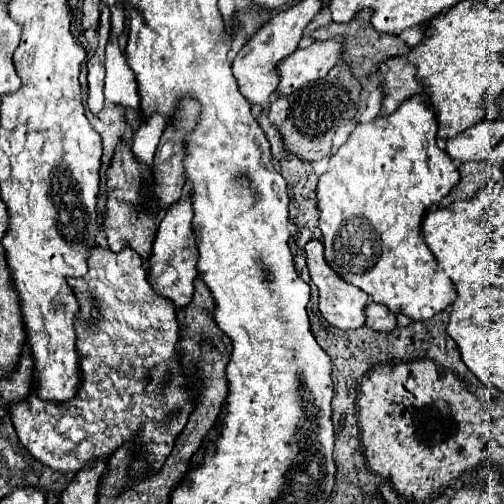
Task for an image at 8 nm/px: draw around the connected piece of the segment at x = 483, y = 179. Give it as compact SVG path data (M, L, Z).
M487 161L481 163L461 163L459 165L459 173L461 179L459 183L451 189L451 193L439 201L439 207L447 207L453 201L461 201L461 199L469 199L473 197L481 187L485 187L485 183L489 183L489 169L487 169Z

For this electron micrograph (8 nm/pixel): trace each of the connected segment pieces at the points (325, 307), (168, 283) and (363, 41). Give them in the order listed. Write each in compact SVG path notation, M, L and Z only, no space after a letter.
M309 241L305 245L305 255L307 255L307 269L311 275L311 281L317 285L319 289L319 311L323 315L323 319L337 327L337 329L357 329L363 327L365 323L365 303L369 301L369 295L365 295L359 287L353 287L349 283L345 283L343 279L339 279L339 275L335 275L335 271L325 263L323 259L323 243L321 241Z
M189 197L173 203L157 231L157 237L153 241L151 249L151 259L149 259L149 275L147 281L149 285L163 297L171 299L177 309L185 307L191 303L193 297L193 281L197 277L197 245L195 245L195 235L191 229L191 219L193 219L193 209Z
M361 9L361 11L353 17L353 21L349 21L349 23L345 23L345 25L331 21L329 25L325 25L325 27L321 27L321 29L315 29L315 31L311 33L311 37L313 37L315 41L327 41L327 39L331 39L331 37L335 37L335 35L341 35L341 37L343 37L343 55L341 55L341 59L343 59L345 65L349 65L349 69L353 71L353 75L355 75L357 79L365 79L367 75L375 73L375 71L379 69L379 61L381 61L381 59L389 59L389 57L401 55L401 53L407 49L407 45L405 45L399 37L389 35L389 33L379 33L379 31L375 31L369 19L371 19L371 11Z

